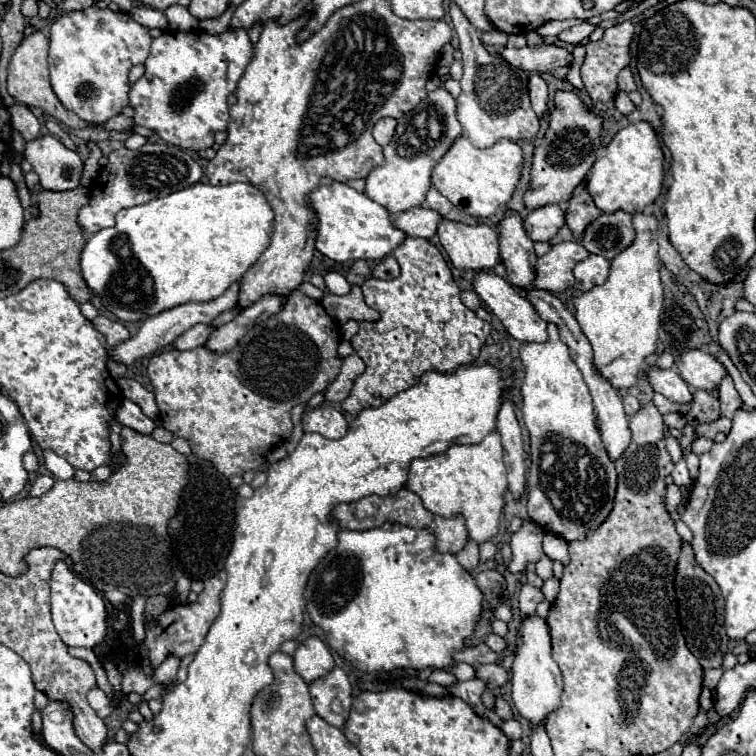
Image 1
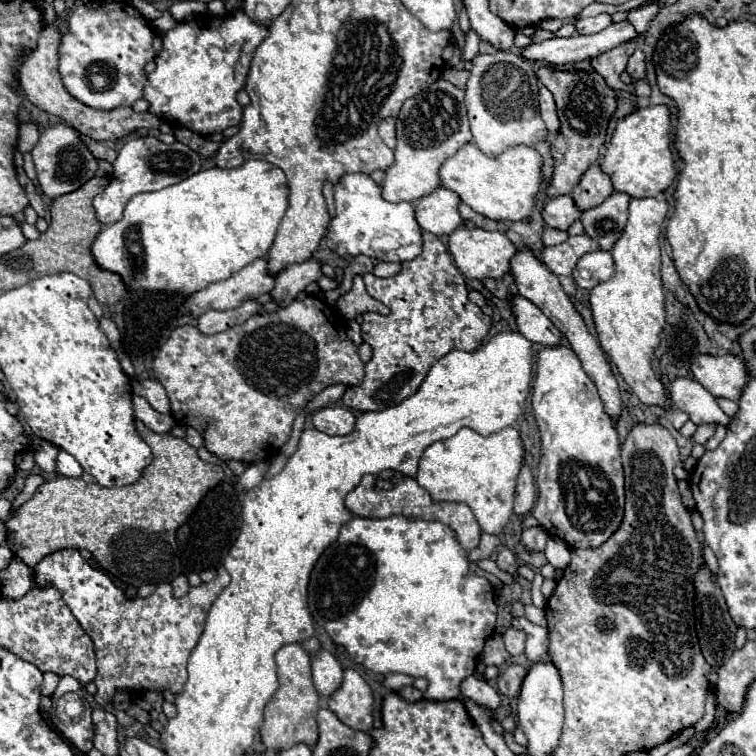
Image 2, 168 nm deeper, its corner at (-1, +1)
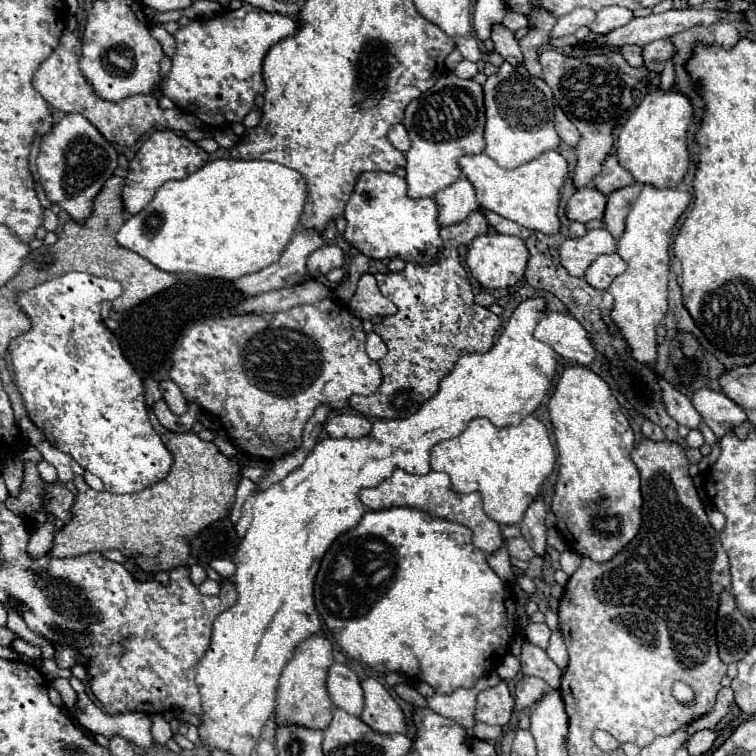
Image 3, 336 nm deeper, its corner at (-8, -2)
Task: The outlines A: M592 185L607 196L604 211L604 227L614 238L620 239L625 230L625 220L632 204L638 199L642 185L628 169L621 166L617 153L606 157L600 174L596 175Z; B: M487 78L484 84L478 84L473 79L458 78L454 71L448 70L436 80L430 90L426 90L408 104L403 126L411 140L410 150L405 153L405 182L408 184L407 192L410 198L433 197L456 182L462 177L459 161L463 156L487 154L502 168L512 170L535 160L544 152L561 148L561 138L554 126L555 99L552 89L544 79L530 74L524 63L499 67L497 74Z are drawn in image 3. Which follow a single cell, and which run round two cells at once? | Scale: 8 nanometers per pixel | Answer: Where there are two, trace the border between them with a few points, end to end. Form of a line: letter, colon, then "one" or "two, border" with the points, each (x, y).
A: two, border (635, 182), (614, 189), (607, 196)
B: two, border (483, 84), (485, 113), (483, 152)

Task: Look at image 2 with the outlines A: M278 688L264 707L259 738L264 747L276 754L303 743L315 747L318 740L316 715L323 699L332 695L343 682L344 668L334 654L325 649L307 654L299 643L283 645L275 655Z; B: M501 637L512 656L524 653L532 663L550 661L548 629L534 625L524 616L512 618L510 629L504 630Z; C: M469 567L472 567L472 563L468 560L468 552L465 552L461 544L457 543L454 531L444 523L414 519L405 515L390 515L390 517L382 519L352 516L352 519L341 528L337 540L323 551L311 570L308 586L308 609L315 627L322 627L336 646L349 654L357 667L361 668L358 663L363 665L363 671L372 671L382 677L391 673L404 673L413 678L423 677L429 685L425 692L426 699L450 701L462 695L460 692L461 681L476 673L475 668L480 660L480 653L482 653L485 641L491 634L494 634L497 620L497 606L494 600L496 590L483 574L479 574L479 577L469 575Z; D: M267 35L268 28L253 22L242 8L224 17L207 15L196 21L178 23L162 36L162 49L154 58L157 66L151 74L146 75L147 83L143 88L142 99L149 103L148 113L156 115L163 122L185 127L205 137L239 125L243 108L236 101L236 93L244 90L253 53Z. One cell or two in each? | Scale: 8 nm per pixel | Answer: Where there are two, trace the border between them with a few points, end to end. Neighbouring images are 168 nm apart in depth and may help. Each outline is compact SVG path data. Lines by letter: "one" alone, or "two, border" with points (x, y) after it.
A: two, border (310, 654), (309, 661), (313, 686), (323, 698)
B: two, border (510, 628), (517, 628), (524, 633), (524, 652)
C: one
D: one

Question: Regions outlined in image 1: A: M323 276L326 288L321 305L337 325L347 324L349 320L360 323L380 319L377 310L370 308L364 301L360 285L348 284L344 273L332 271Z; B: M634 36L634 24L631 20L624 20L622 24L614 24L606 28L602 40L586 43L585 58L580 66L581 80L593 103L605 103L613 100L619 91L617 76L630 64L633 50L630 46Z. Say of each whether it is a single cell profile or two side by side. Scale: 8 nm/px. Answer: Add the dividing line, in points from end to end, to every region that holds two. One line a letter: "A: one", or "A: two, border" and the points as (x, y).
A: two, border (351, 285), (346, 293), (339, 295), (325, 291)
B: one

